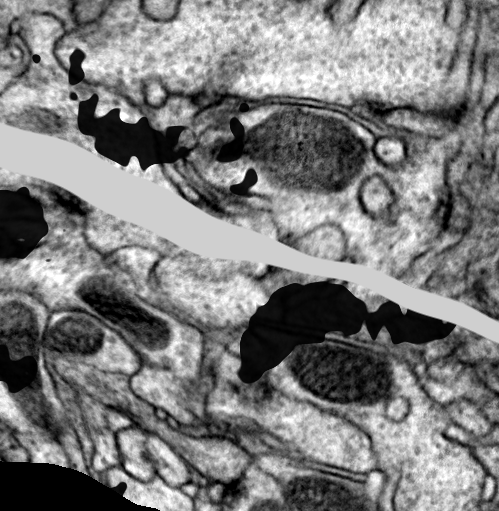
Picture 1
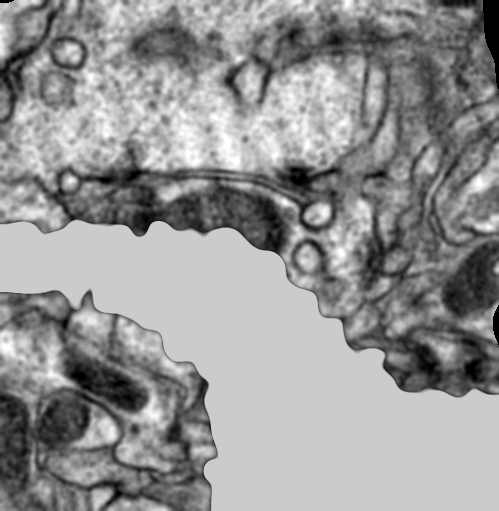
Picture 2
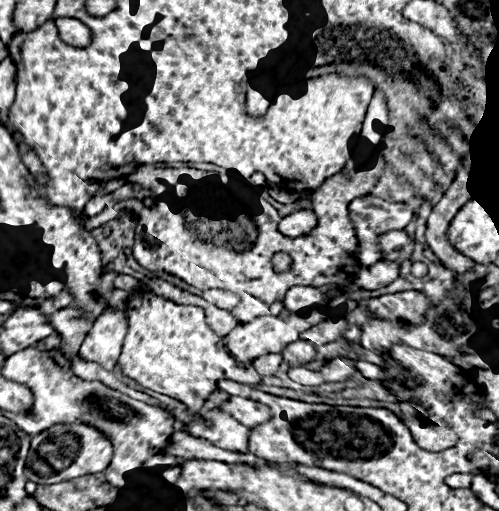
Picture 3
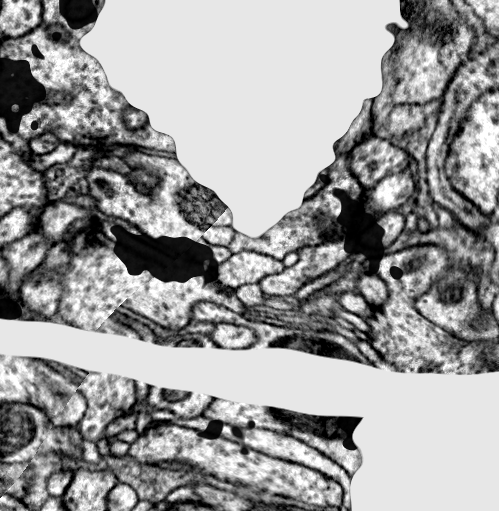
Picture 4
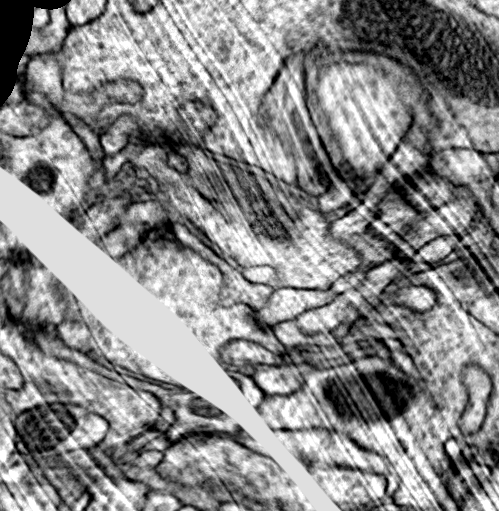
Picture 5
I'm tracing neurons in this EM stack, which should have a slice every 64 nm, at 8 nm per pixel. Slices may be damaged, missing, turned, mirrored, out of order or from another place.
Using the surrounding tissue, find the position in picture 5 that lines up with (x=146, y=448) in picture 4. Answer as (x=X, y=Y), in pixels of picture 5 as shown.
(x=186, y=456)

